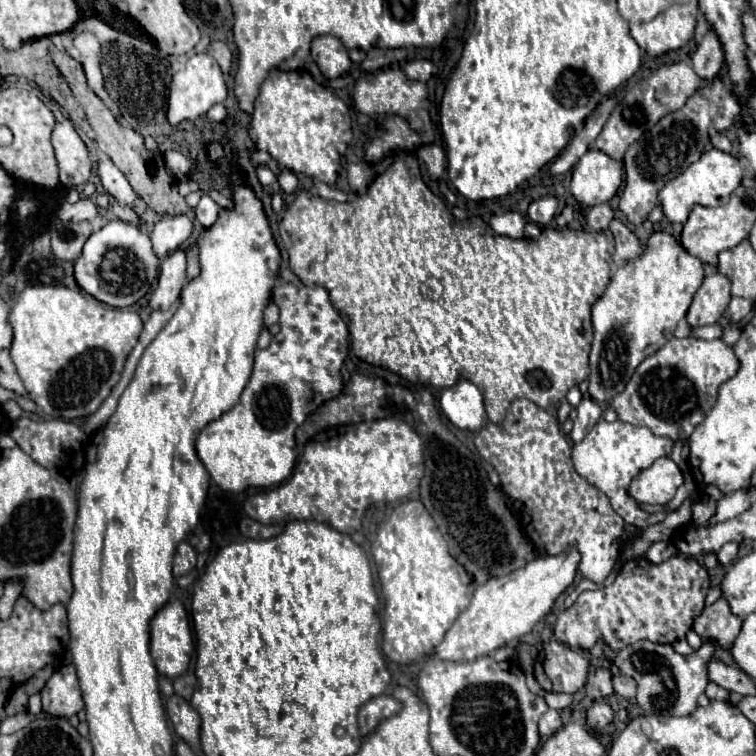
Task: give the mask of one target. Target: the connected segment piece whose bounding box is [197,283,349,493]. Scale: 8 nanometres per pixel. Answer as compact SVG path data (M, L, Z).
M277 283L273 289L273 303L279 307L281 331L271 339L267 349L255 351L255 365L251 379L241 395L241 401L219 419L211 421L197 437L197 455L207 467L211 479L223 491L243 491L247 487L273 487L291 477L297 451L293 445L295 429L325 401L339 397L345 389L341 365L349 351L349 329L329 301L329 293L315 285Z

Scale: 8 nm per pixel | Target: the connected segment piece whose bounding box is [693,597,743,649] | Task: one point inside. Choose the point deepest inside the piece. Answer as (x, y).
(717, 623)

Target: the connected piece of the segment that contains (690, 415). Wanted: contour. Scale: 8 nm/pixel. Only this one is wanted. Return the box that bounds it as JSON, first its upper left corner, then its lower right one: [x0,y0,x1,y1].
[611,337,739,441]

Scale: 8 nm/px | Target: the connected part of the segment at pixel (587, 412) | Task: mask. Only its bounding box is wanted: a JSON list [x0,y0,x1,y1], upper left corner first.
[569,397,601,443]

